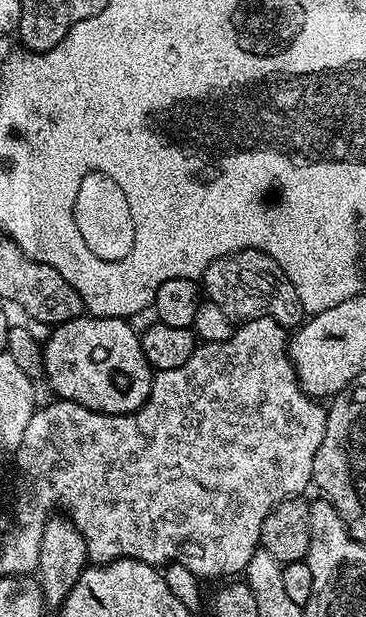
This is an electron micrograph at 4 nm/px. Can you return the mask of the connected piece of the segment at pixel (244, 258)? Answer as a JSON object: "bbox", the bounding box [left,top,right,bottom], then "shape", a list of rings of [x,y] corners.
{"bbox":[203,248,307,330],"shape":[[[245,248],[211,262],[203,277],[203,292],[208,300],[215,302],[215,306],[223,306],[226,314],[237,322],[269,316],[285,325],[286,329],[293,330],[307,316],[287,274],[283,274],[281,267],[270,256],[254,248]]]}

